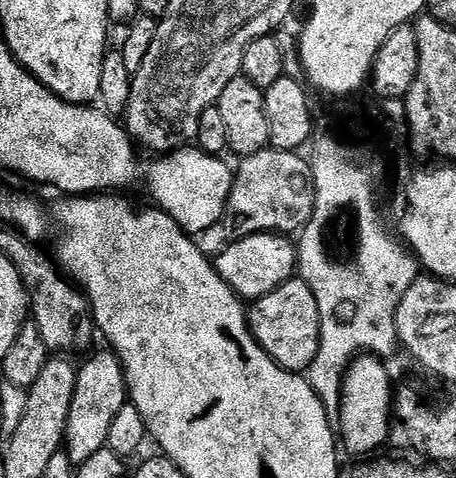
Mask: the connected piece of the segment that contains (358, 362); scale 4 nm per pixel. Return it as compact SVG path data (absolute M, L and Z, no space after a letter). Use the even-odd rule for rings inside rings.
M360 355L346 370L342 382L342 400L336 420L340 443L358 457L370 457L377 447L386 447L392 426L396 383L390 380L390 371L376 355ZM371 454L371 455L370 455Z

